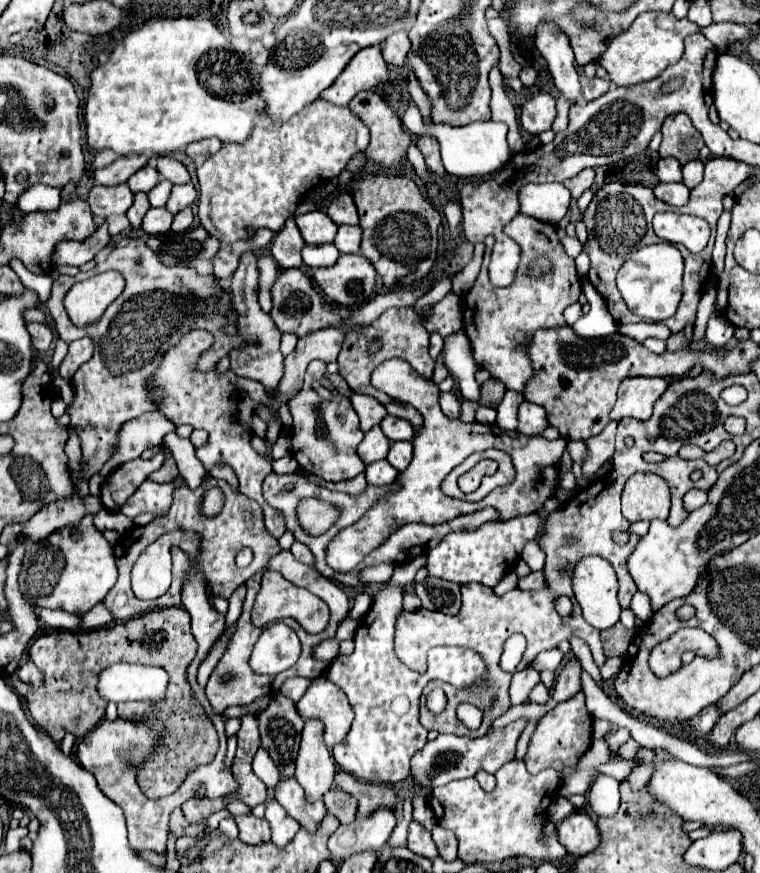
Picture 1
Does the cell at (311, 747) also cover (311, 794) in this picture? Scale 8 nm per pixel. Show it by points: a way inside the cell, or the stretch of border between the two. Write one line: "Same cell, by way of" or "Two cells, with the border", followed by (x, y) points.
Same cell, by way of (312, 771)

